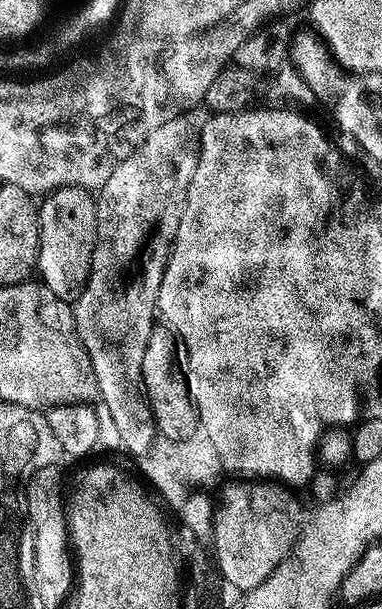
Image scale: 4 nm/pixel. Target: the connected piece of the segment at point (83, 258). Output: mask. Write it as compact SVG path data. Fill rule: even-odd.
M77 186L53 190L39 203L40 251L38 252L39 281L44 283L54 296L72 304L87 284L91 272L91 256L96 242L96 199L91 193Z

